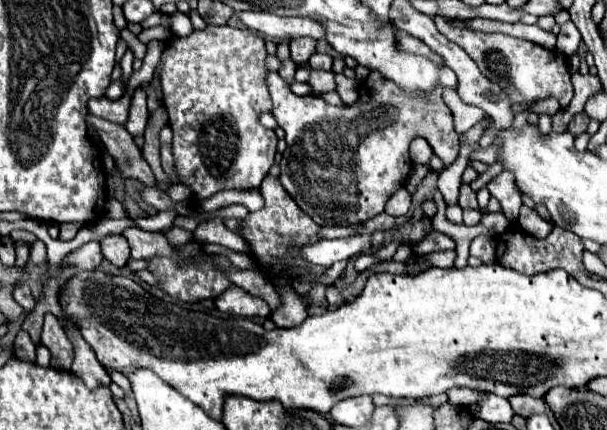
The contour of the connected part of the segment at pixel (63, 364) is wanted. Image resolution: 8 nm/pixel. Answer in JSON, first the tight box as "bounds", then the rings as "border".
{"bounds":[41,314,73,370],"border":[[[45,314],[45,324],[41,332],[41,342],[51,352],[51,368],[69,370],[73,362],[73,344],[67,334],[63,334],[61,322],[53,314]]]}

